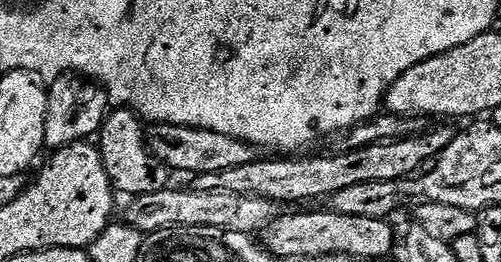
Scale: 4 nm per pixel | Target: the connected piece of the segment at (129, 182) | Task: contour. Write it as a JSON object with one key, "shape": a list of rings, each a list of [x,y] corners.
{"shape":[[[124,108],[110,109],[105,123],[100,128],[99,149],[103,168],[107,172],[109,183],[113,185],[118,195],[150,194],[166,189],[170,185],[170,171],[166,170],[164,164],[149,151],[149,146],[145,142],[146,133],[147,126],[141,115]]]}

